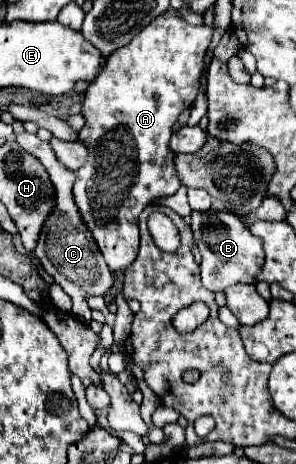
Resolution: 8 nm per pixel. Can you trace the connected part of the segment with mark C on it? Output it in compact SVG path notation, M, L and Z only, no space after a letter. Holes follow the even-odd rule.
M20 133L16 135L20 147L24 151L28 151L30 155L34 155L36 159L40 159L40 163L46 167L50 181L54 185L54 209L50 211L48 219L44 221L44 227L40 231L40 239L38 245L34 249L40 265L66 289L70 291L70 297L90 297L90 295L100 295L104 297L112 285L114 285L114 275L112 271L106 267L106 261L98 249L98 245L94 243L92 233L88 231L88 227L82 221L82 215L74 203L74 195L72 195L72 185L76 181L76 173L62 167L62 163L58 163L52 147L46 141L40 141L38 135L32 133ZM64 277L64 279L62 279Z

